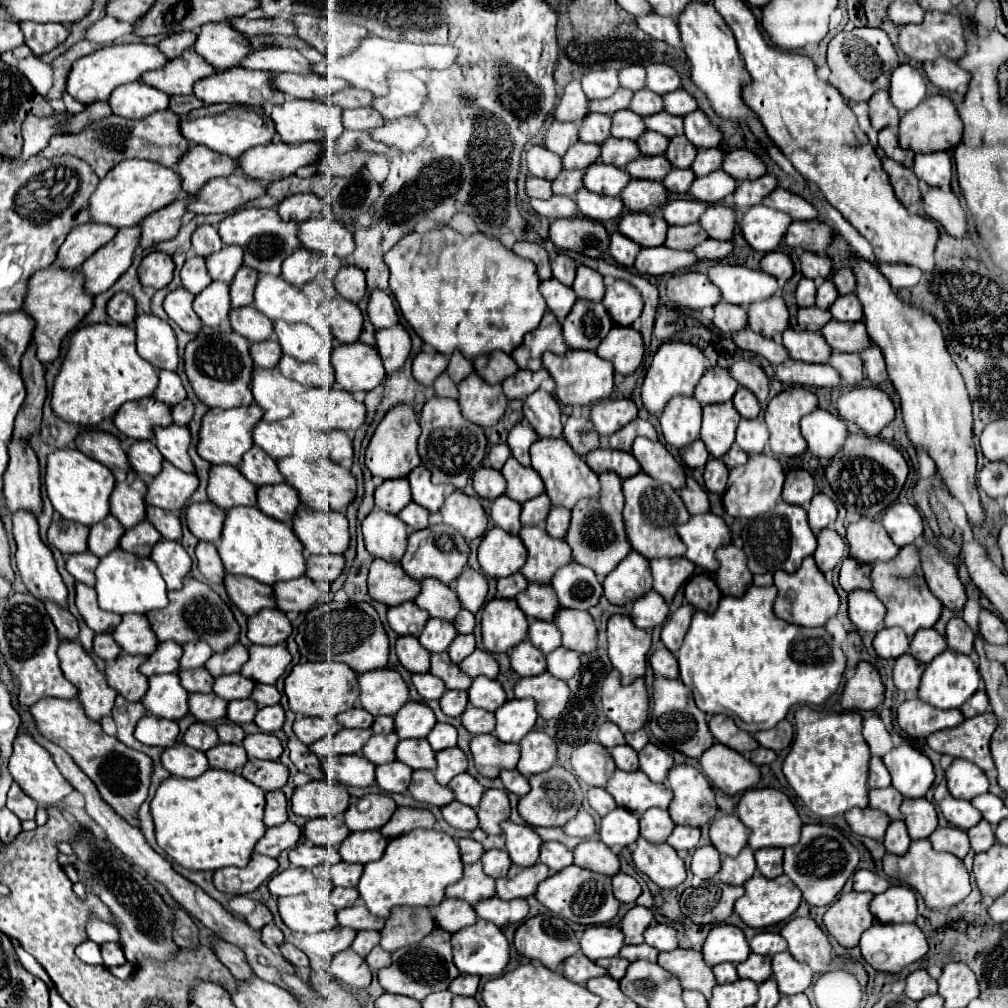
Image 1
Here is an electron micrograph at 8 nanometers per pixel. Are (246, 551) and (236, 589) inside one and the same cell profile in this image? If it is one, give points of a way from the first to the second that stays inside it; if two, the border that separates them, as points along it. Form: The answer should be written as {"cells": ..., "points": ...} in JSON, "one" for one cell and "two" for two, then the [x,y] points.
{"cells":"two","points":[[226,573],[230,573],[236,576],[244,575],[247,577],[252,577],[253,579],[260,581],[261,583],[266,583],[267,585],[273,586]]}

